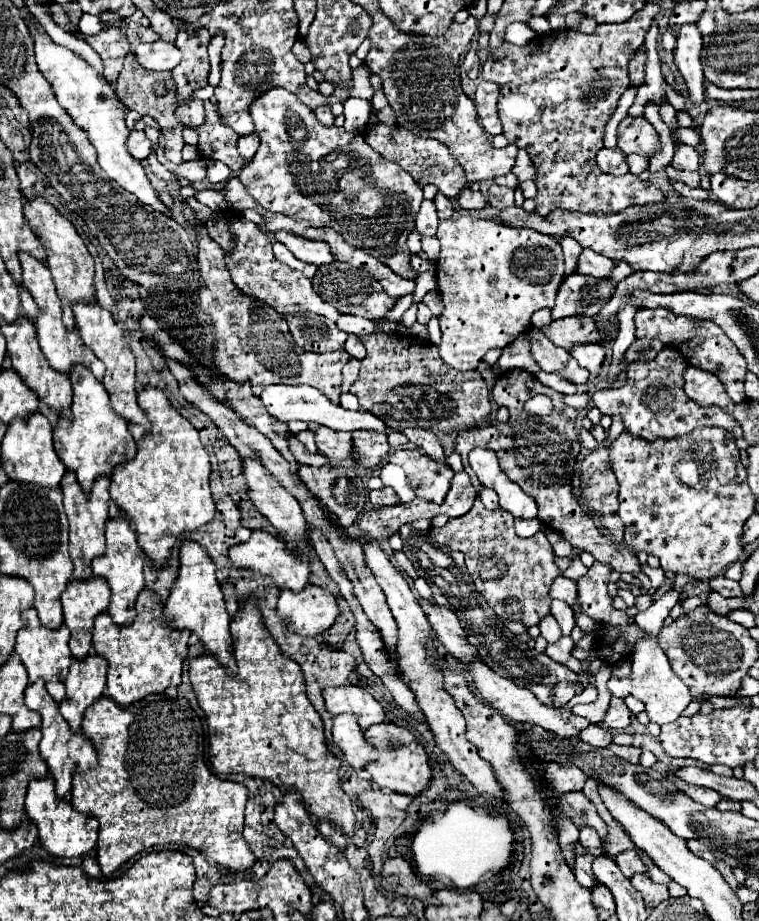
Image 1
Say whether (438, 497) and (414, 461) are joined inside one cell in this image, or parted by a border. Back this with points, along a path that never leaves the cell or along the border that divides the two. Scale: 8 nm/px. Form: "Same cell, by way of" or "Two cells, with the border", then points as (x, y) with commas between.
Same cell, by way of (431, 491)

